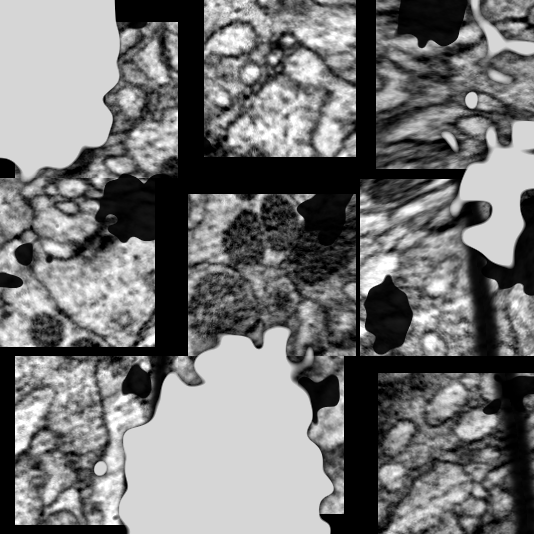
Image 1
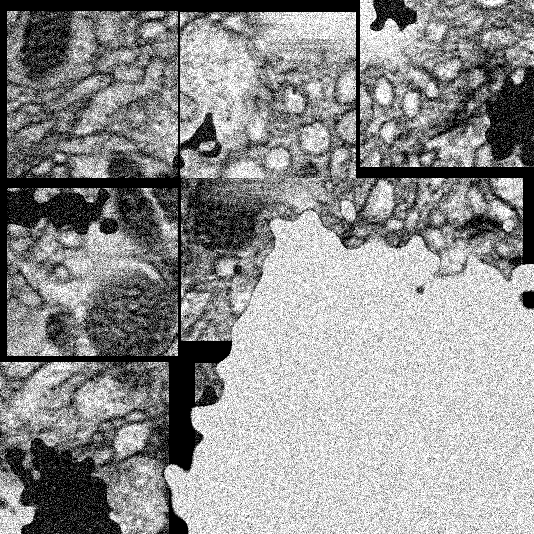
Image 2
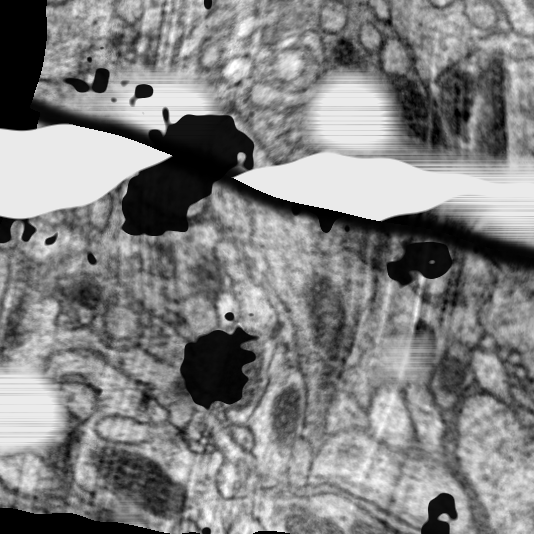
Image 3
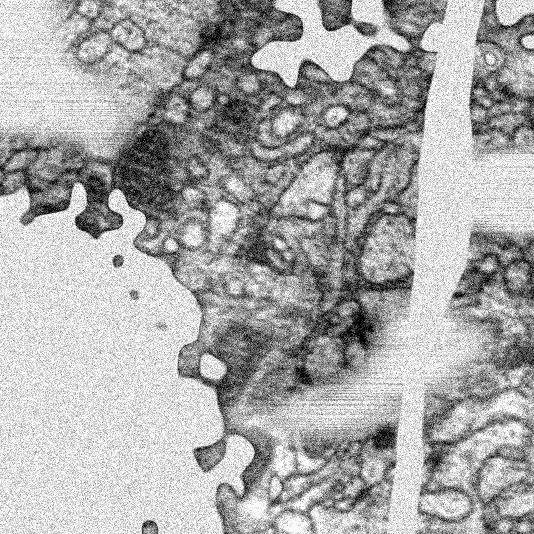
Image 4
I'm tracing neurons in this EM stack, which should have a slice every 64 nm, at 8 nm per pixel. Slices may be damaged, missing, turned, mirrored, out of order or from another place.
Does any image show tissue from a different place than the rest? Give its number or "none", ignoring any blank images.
none

